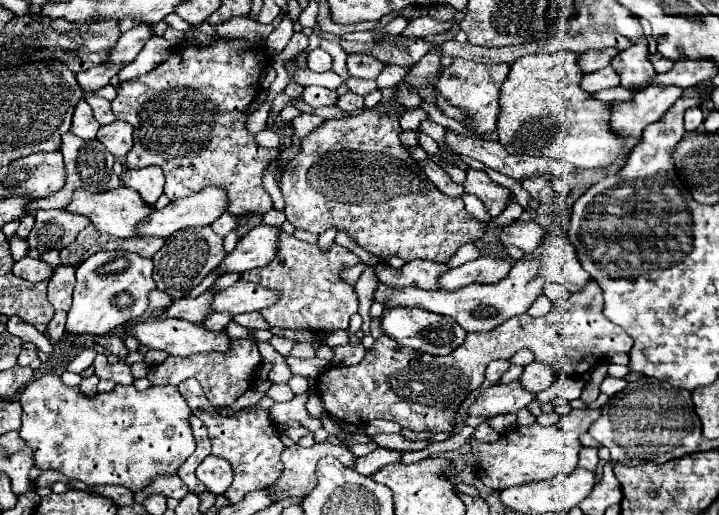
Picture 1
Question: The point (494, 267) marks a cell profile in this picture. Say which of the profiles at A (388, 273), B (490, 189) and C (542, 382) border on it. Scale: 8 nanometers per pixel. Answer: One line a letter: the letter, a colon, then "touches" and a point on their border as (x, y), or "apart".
A: touches (439, 276)
B: apart
C: apart

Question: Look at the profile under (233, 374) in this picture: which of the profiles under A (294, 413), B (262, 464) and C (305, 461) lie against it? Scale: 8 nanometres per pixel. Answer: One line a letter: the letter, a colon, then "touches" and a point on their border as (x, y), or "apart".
A: apart
B: touches (201, 389)
C: apart

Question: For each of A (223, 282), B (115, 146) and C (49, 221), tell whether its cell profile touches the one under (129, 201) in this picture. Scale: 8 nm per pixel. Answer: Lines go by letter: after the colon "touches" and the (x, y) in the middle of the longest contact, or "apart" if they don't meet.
A: apart
B: apart
C: touches (78, 213)

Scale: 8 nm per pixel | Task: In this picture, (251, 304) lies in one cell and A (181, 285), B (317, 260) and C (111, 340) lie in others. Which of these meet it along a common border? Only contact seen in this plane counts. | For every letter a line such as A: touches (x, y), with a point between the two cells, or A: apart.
A: apart
B: touches (263, 287)
C: apart

